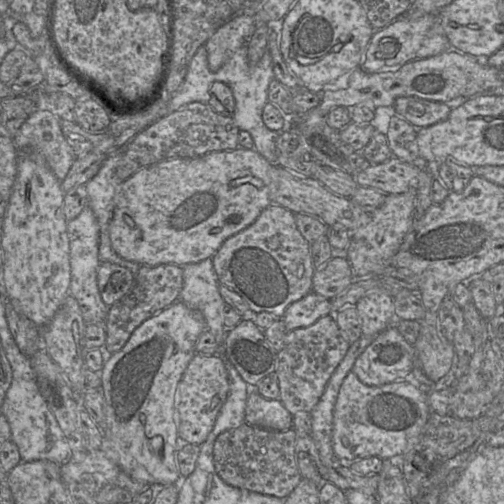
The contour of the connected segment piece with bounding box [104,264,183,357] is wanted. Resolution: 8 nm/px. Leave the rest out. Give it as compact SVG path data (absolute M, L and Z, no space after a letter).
M176 264L141 265L135 274L130 291L119 301L108 307L105 321L107 338L104 345L107 357L122 349L133 331L145 320L178 301L182 287L182 266Z

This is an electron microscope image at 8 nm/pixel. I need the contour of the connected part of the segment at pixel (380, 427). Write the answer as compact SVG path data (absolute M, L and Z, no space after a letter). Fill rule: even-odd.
M349 372L334 408L332 444L341 464L376 456L398 460L419 440L432 412L427 392L412 380L396 380L382 386L368 386Z

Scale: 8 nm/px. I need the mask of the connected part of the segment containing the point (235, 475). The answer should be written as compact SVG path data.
M243 423L218 435L214 442L213 461L217 474L228 485L279 498L287 498L301 481L296 455L294 429L270 430Z

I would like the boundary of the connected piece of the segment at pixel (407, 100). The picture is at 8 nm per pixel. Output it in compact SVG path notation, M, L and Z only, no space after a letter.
M417 96L398 97L393 108L396 115L404 118L417 129L446 120L452 110L447 103L430 101Z

